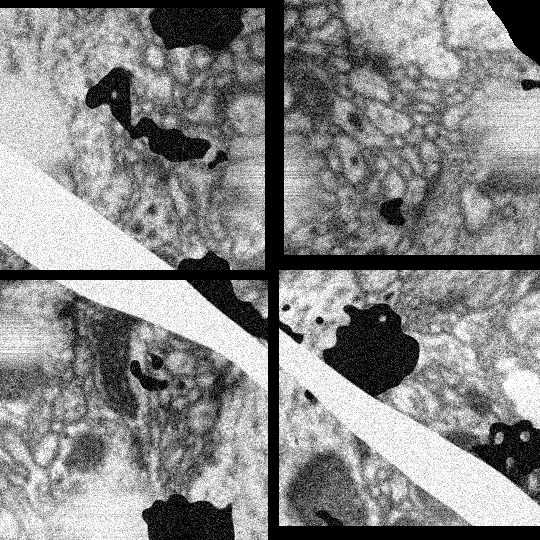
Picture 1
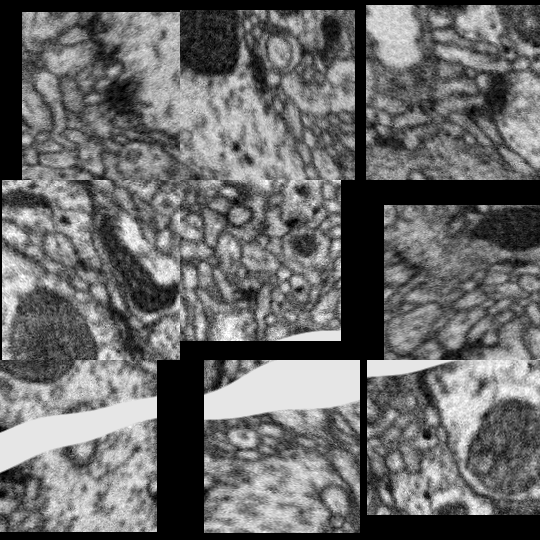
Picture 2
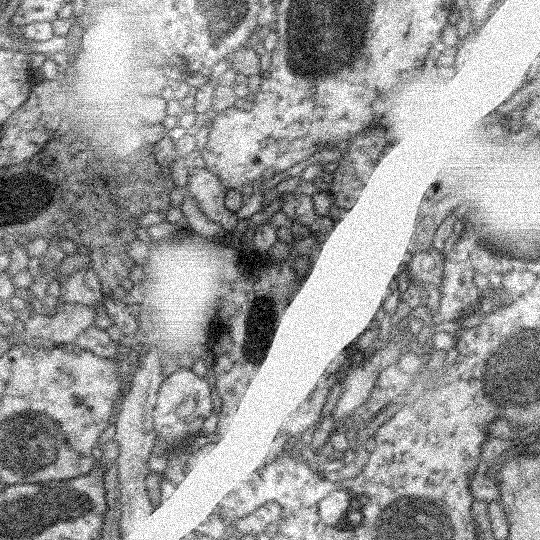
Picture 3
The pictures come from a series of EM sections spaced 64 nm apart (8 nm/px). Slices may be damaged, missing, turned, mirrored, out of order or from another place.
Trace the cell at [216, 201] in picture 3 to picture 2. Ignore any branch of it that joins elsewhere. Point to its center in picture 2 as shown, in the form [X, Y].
[302, 207]

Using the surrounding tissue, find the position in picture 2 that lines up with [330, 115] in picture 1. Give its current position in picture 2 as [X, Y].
[308, 322]

